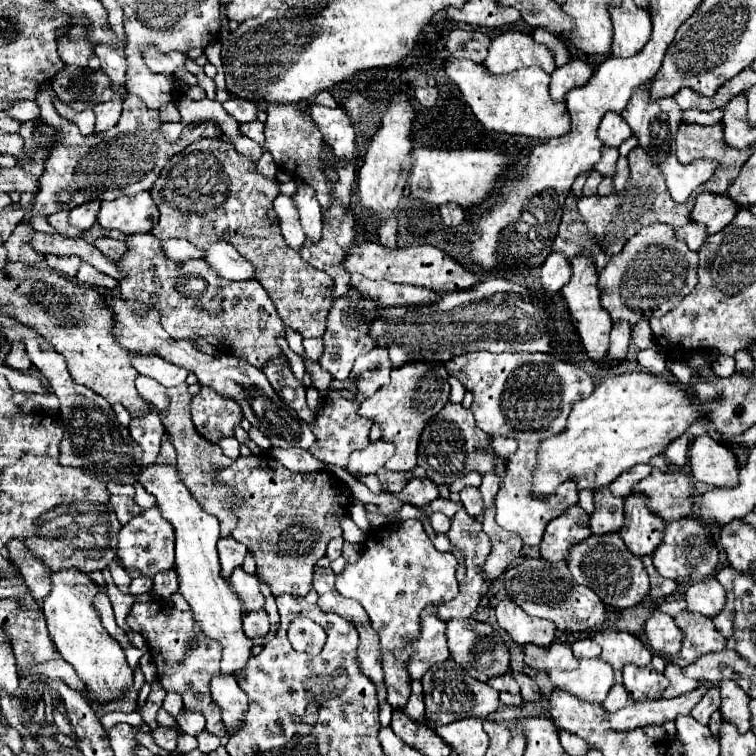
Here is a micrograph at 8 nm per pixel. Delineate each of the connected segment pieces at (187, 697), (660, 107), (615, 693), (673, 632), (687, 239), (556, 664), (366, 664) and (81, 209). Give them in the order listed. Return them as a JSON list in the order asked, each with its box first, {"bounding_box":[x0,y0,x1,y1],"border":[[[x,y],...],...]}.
[{"bounding_box":[126,601,226,737],"border":[[[166,601],[134,603],[134,607],[126,617],[126,623],[132,631],[138,631],[142,637],[146,637],[152,659],[158,667],[160,687],[166,693],[170,691],[180,693],[184,701],[184,709],[202,713],[206,717],[206,731],[224,737],[226,729],[220,719],[220,709],[214,707],[214,701],[210,697],[210,685],[208,685],[210,677],[220,671],[222,645],[202,633],[200,625],[192,619],[192,611],[178,611]]]},{"bounding_box":[622,87,716,203],"border":[[[644,87],[644,91],[640,91],[640,95],[636,95],[636,99],[632,99],[632,103],[628,103],[622,117],[630,125],[632,133],[636,135],[638,147],[642,147],[650,155],[650,159],[658,165],[658,169],[664,175],[664,181],[670,189],[670,195],[672,195],[672,199],[676,199],[676,203],[684,203],[698,185],[706,183],[712,177],[716,163],[698,159],[696,163],[682,165],[676,159],[676,131],[682,123],[682,111],[674,103],[674,99],[662,99],[660,103],[648,103],[648,87]]]},{"bounding_box":[602,685,628,713],"border":[[[614,685],[614,687],[610,689],[606,701],[602,703],[602,707],[604,707],[608,713],[612,713],[612,711],[624,707],[626,703],[628,703],[628,693],[626,693],[624,685]]]},{"bounding_box":[646,611,682,659],"border":[[[654,611],[654,615],[646,621],[646,639],[652,651],[664,659],[674,659],[680,651],[682,631],[676,627],[674,619],[662,611]]]},{"bounding_box":[674,221,708,251],"border":[[[690,221],[688,225],[676,229],[674,235],[676,235],[680,241],[684,241],[690,251],[698,251],[698,247],[704,243],[704,239],[706,239],[708,233],[704,231],[704,225],[698,225],[698,223],[692,223],[692,221]]]},{"bounding_box":[524,643,576,671],"border":[[[552,643],[550,647],[524,645],[524,663],[532,669],[548,671],[548,669],[572,669],[576,667],[576,659],[570,651],[568,643]]]},{"bounding_box":[356,627,384,687],"border":[[[356,627],[360,633],[360,645],[356,651],[356,663],[360,673],[366,675],[376,687],[384,685],[384,673],[380,665],[380,643],[372,627]]]},{"bounding_box":[70,201,100,231],"border":[[[88,201],[84,205],[78,205],[70,211],[70,225],[78,227],[82,231],[88,231],[92,227],[92,223],[96,221],[96,211],[100,209],[100,201]]]}]

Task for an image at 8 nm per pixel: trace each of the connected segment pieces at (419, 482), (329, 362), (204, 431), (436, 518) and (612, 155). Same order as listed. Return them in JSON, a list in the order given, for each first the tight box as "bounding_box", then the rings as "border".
[{"bounding_box":[394,477,438,509],"border":[[[428,477],[426,479],[410,479],[408,485],[400,493],[396,493],[394,497],[400,499],[402,503],[422,509],[438,497],[438,487]]]},{"bounding_box":[320,291,376,381],"border":[[[348,291],[348,295],[344,299],[338,299],[330,313],[328,313],[328,327],[326,327],[326,333],[324,333],[324,343],[326,343],[326,349],[324,349],[324,355],[320,359],[320,365],[332,375],[332,379],[342,379],[346,381],[350,371],[352,371],[352,365],[354,365],[354,359],[362,353],[368,353],[374,343],[372,339],[368,337],[368,319],[372,319],[372,311],[376,311],[376,303],[368,303],[366,299],[360,299],[360,295],[356,295],[356,291]]]},{"bounding_box":[190,387,242,443],"border":[[[202,387],[202,391],[192,399],[190,411],[200,435],[212,439],[212,443],[232,435],[234,425],[242,421],[240,407],[232,399],[224,399],[224,395],[216,395],[206,387]]]},{"bounding_box":[430,513,450,535],"border":[[[430,513],[430,525],[432,525],[434,533],[440,535],[440,533],[446,533],[448,531],[450,519],[444,513]]]},{"bounding_box":[596,147,618,177],"border":[[[608,147],[602,149],[602,159],[600,163],[596,163],[596,171],[602,175],[602,177],[610,177],[616,175],[616,161],[618,161],[618,151],[612,151]]]}]

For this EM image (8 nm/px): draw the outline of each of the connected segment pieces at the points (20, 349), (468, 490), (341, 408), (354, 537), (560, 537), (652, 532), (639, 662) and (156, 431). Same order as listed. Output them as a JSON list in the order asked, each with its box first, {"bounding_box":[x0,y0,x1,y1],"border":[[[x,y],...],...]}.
[{"bounding_box":[4,341,32,373],"border":[[[14,341],[14,343],[12,343],[12,351],[10,351],[10,355],[4,359],[4,363],[6,363],[8,367],[16,369],[16,371],[22,371],[22,373],[26,373],[26,371],[32,369],[32,363],[30,363],[30,359],[28,359],[28,355],[26,355],[26,345],[20,343],[20,341]]]},{"bounding_box":[460,487,482,517],"border":[[[464,487],[460,491],[460,501],[462,501],[462,505],[464,505],[464,509],[466,509],[466,513],[470,517],[480,515],[480,511],[482,511],[482,497],[480,497],[478,487]]]},{"bounding_box":[310,391,372,467],"border":[[[330,391],[328,397],[332,399],[332,405],[324,405],[324,415],[316,415],[316,423],[310,427],[316,435],[316,443],[310,453],[316,455],[316,459],[322,459],[330,465],[346,467],[350,453],[356,449],[364,449],[370,443],[368,431],[372,425],[368,423],[368,419],[360,419],[360,415],[356,415],[356,401],[344,399],[338,391]]]},{"bounding_box":[340,515,366,543],"border":[[[344,515],[344,519],[340,521],[340,527],[344,531],[344,539],[346,541],[352,541],[352,543],[362,543],[366,539],[366,535],[356,527],[356,523]]]},{"bounding_box":[540,505,590,561],"border":[[[572,505],[548,523],[540,543],[540,553],[548,561],[564,561],[568,549],[580,543],[580,539],[586,539],[590,533],[588,513],[580,505]]]},{"bounding_box":[618,493,664,557],"border":[[[632,493],[624,499],[624,527],[618,531],[626,547],[642,557],[652,555],[660,545],[664,519],[650,511],[648,497],[644,493]]]},{"bounding_box":[592,631,652,683],"border":[[[606,631],[606,633],[594,633],[592,641],[602,647],[600,659],[610,663],[614,669],[616,683],[622,683],[622,667],[632,663],[636,667],[646,667],[652,661],[652,653],[648,647],[630,633],[620,631]]]},{"bounding_box":[128,413,164,469],"border":[[[148,413],[144,417],[132,419],[128,429],[130,429],[132,439],[144,449],[142,469],[146,469],[148,465],[156,463],[156,459],[160,455],[162,437],[164,437],[164,425],[160,423],[160,417],[156,413]]]}]

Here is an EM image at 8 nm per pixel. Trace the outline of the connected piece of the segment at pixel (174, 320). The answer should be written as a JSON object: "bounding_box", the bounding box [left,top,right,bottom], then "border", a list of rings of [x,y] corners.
{"bounding_box":[116,233,288,367],"border":[[[136,233],[126,237],[126,253],[120,261],[116,261],[116,267],[120,273],[126,273],[120,279],[120,295],[124,301],[132,299],[142,303],[146,309],[156,309],[160,313],[160,323],[166,329],[166,333],[172,339],[188,339],[192,335],[206,339],[210,345],[214,345],[222,355],[234,355],[238,359],[246,359],[254,367],[264,367],[268,359],[280,357],[288,363],[282,349],[278,347],[278,337],[286,337],[284,321],[280,319],[274,301],[264,291],[260,283],[254,279],[244,281],[228,281],[218,277],[202,259],[190,259],[184,263],[176,263],[166,257],[164,249],[160,247],[160,241],[154,239],[152,233]]]}

